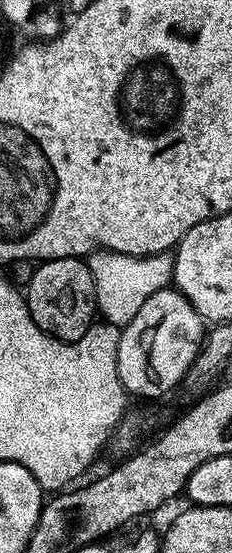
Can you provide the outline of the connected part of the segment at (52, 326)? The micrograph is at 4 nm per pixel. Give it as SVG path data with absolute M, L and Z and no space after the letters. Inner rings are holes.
M51 258L30 278L30 287L24 290L30 318L47 335L66 344L79 342L91 333L96 322L94 281L82 258ZM63 338L63 339L62 339Z

